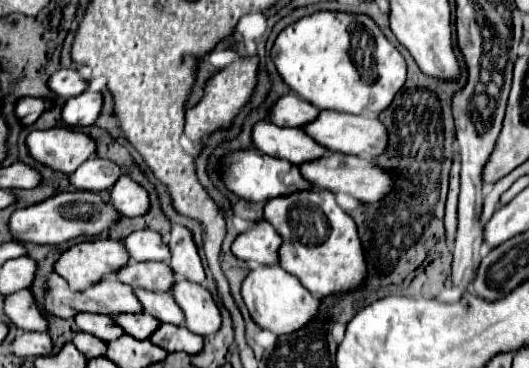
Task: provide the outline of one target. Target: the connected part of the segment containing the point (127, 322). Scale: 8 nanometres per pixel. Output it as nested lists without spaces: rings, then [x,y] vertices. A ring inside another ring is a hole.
[[[141,312],[141,314],[117,314],[115,324],[121,326],[125,330],[125,334],[129,334],[137,340],[145,340],[151,336],[151,330],[155,330],[155,326],[159,326],[159,320],[151,318],[145,312]]]

